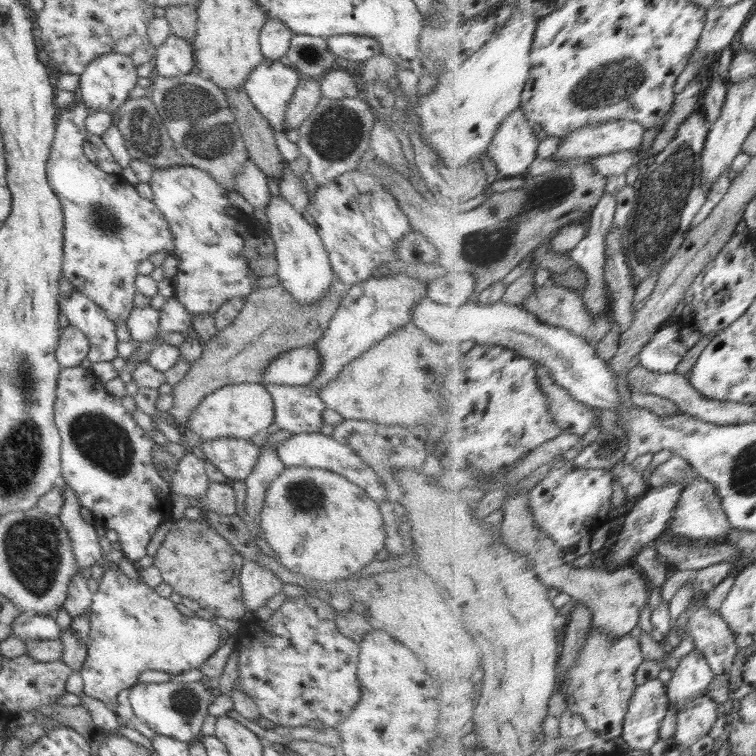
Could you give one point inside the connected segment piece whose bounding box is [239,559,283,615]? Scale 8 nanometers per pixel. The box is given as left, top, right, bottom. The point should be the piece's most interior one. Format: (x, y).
(259, 583)

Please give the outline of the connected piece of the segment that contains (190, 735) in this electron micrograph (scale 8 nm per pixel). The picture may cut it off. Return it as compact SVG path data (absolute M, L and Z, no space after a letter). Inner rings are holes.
M219 678L190 683L137 681L131 687L128 698L134 714L154 732L190 744L202 737L202 722L208 714L208 705L216 696L218 682Z

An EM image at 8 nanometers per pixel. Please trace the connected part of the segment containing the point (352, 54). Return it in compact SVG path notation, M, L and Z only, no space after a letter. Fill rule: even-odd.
M340 34L326 39L326 46L337 57L357 63L366 63L375 54L381 53L380 45L374 38Z

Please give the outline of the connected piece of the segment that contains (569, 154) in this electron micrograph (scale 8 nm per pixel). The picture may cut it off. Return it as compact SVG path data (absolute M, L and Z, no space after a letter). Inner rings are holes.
M619 120L584 126L562 138L553 159L591 159L624 150L641 149L646 127L640 121Z

